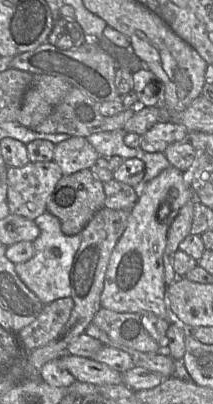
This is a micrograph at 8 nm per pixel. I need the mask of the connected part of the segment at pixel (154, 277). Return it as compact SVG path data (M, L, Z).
M174 166L138 189L138 200L130 209L127 227L114 247L105 274L101 307L120 313L153 312L169 323L177 322L168 308L163 254L167 232L180 209L193 199L187 175Z

